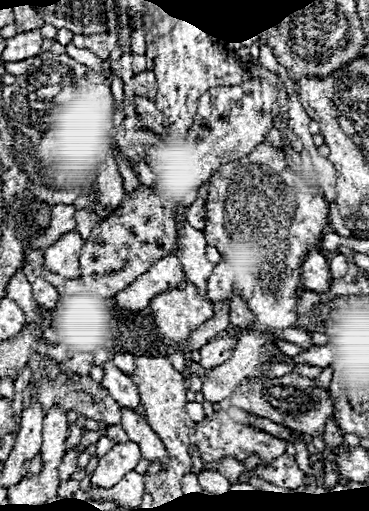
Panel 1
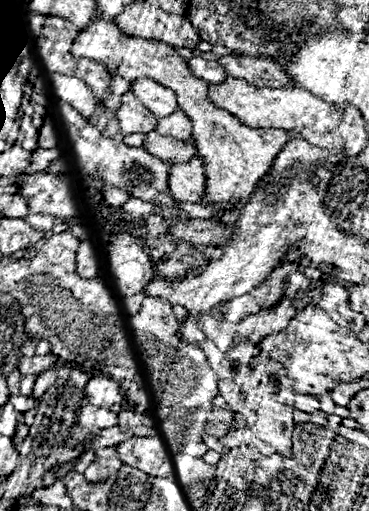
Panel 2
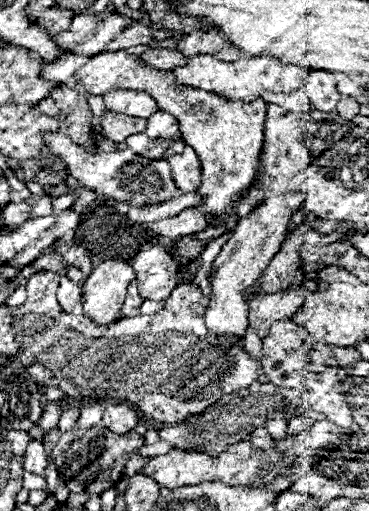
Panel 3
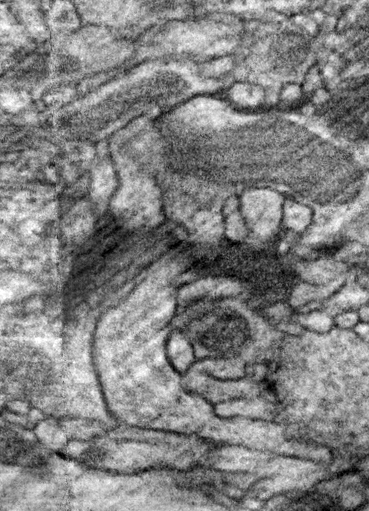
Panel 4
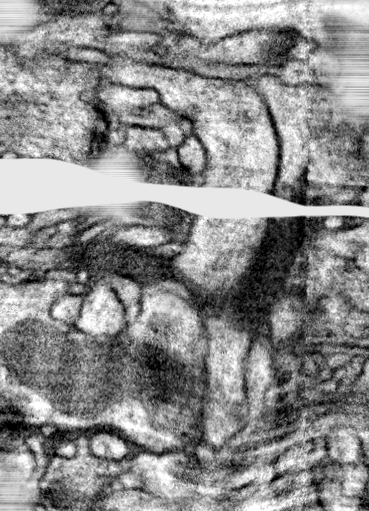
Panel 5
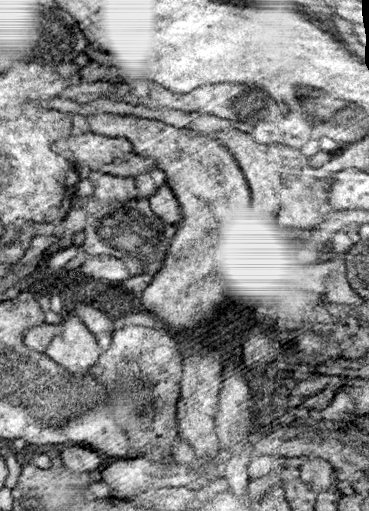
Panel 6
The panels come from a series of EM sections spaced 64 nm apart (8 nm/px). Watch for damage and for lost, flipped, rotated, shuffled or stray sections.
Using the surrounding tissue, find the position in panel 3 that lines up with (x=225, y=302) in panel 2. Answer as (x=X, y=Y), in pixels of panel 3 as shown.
(x=255, y=277)

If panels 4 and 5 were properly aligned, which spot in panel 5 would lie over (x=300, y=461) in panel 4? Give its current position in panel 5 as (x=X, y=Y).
(x=74, y=41)

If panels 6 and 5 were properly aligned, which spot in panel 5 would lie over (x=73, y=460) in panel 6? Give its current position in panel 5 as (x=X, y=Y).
(x=100, y=448)

